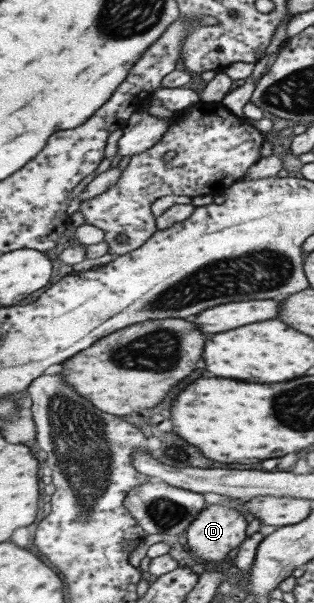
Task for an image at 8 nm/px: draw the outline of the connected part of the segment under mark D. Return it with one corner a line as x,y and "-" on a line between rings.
208,504
198,512
198,515
186,527
185,549
191,551
193,557
198,561
206,563
209,567
216,566
225,557
230,549
244,541
248,517
243,517
238,510
218,504

